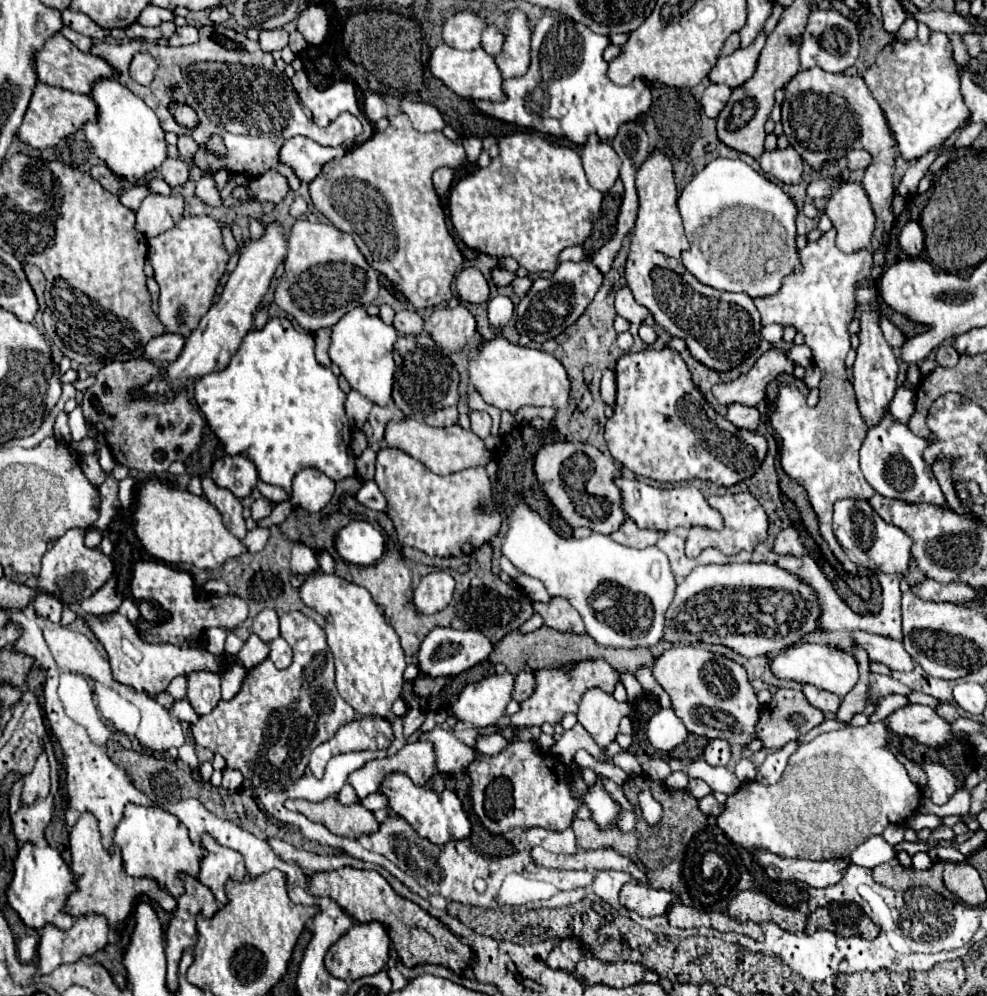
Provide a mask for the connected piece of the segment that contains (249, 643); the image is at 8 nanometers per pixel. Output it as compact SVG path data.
M252 634L246 640L246 646L240 650L240 654L236 654L234 658L240 658L240 662L250 670L252 666L264 662L268 658L268 652L270 652L270 646L266 642L262 642L256 634Z

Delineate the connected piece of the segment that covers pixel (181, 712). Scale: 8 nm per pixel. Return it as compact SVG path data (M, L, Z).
M176 700L172 710L170 710L180 722L188 722L188 724L196 724L196 720L200 718L194 708L188 704L188 700Z

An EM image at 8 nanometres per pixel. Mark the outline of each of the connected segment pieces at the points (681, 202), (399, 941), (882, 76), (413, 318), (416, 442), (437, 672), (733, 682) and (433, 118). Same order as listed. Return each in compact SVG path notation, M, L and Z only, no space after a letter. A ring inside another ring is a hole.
M716 158L708 162L684 186L678 198L678 210L690 242L690 250L682 252L682 262L702 284L722 292L744 292L750 298L768 298L782 288L786 276L800 272L800 252L796 246L798 208L794 198L778 180L768 180L742 160Z
M340 868L332 872L314 872L308 876L306 890L312 896L328 896L332 898L346 914L350 914L356 922L380 922L398 952L402 964L406 968L414 968L420 964L438 964L446 966L456 974L462 974L472 964L472 948L468 944L462 944L460 938L456 938L444 924L440 924L436 918L432 918L428 912L420 910L414 902L398 896L390 884L374 870L356 870L356 868Z
M932 32L928 44L920 44L918 40L910 40L908 44L900 44L898 40L890 42L862 78L884 110L904 160L918 160L942 144L968 116L960 94L960 76L954 66L952 44L942 32Z
M402 310L394 316L392 326L396 328L398 334L420 334L424 330L424 320L410 310Z
M416 418L390 420L386 424L384 440L386 440L388 448L398 448L398 450L410 454L412 458L426 464L428 470L432 470L434 474L442 474L442 476L488 462L484 442L472 430L464 430L458 424L446 426L446 428L434 428L434 426L428 426L426 422L420 422Z
M434 628L420 644L418 652L418 668L428 678L444 678L450 674L460 674L474 664L488 658L492 652L490 640L476 630L454 630L454 628Z
M672 646L664 650L652 664L652 676L668 692L676 716L688 732L722 738L730 744L746 746L754 738L760 704L748 682L746 670L726 656L712 654L694 646Z
M402 100L400 102L402 110L410 116L410 122L414 124L414 128L418 132L432 132L432 130L442 130L444 118L438 112L438 108L434 108L432 104L424 104L424 102L410 102L410 100Z

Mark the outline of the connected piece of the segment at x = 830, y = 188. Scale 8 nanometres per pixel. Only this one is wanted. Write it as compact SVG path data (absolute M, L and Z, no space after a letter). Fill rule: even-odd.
M816 178L808 184L806 188L808 196L812 200L824 198L826 200L826 216L832 220L838 236L836 236L836 244L842 252L856 252L860 248L868 248L870 240L872 240L872 232L874 232L874 212L868 200L866 190L862 188L862 184L858 182L850 182L850 180L842 180L842 178Z

